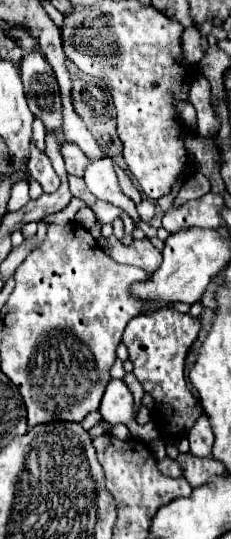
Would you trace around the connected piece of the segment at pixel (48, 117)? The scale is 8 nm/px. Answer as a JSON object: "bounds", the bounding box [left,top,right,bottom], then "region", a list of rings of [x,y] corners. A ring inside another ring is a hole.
{"bounds":[20,50,62,132],"region":[[[34,50],[22,58],[20,76],[24,82],[24,94],[30,106],[30,112],[44,122],[46,132],[60,132],[62,122],[62,102],[56,76],[42,56],[42,52]]]}

